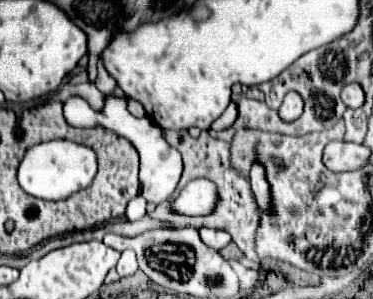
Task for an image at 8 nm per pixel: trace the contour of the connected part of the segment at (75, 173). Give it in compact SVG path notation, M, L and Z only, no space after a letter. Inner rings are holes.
M29 148L25 152L25 158L19 164L17 180L19 186L41 200L65 200L71 194L91 186L93 178L97 174L97 156L91 148L47 148L47 150L35 150ZM45 168L51 168L51 172L45 172Z

